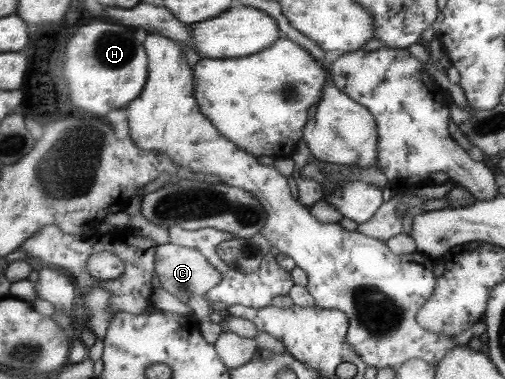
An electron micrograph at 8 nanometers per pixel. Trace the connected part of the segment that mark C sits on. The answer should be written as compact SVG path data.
M172 243L158 247L155 254L155 272L160 280L161 289L168 291L182 304L192 309L196 319L201 321L201 330L206 336L206 341L215 345L222 333L222 328L214 325L212 320L210 321L210 311L213 308L205 295L210 292L210 289L217 288L221 284L221 272L216 267L210 265L205 255L200 254L196 249L172 245Z

